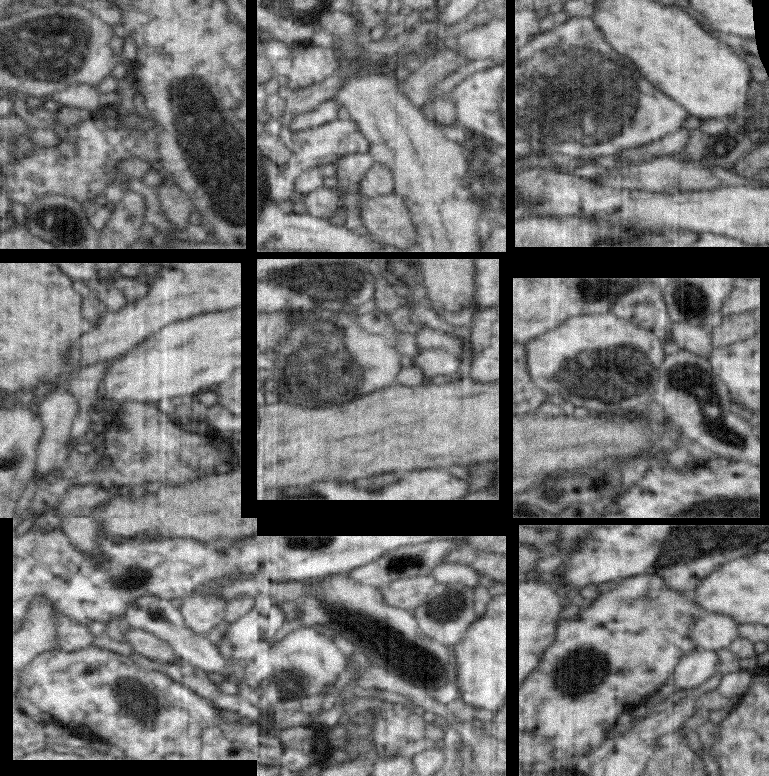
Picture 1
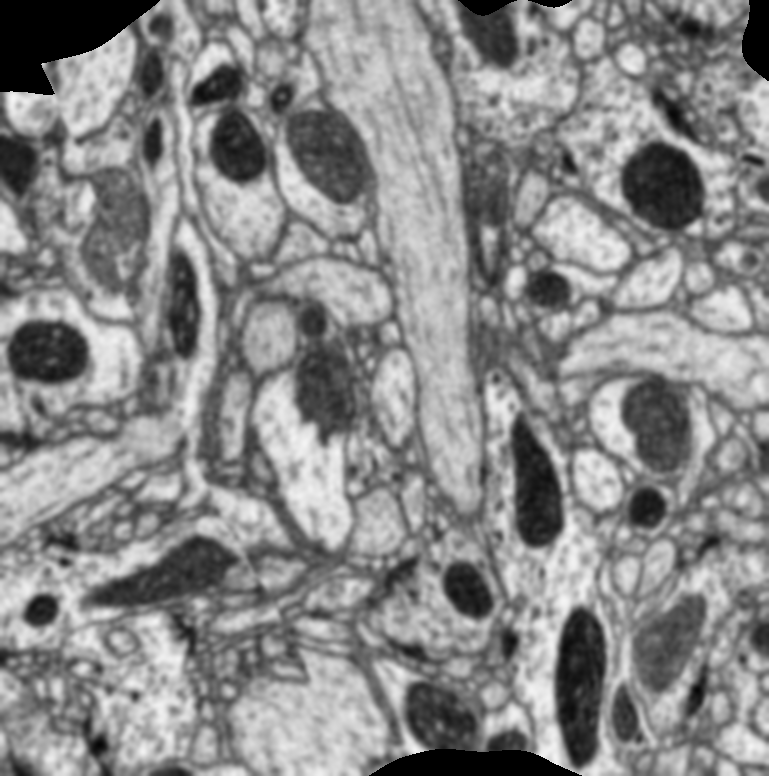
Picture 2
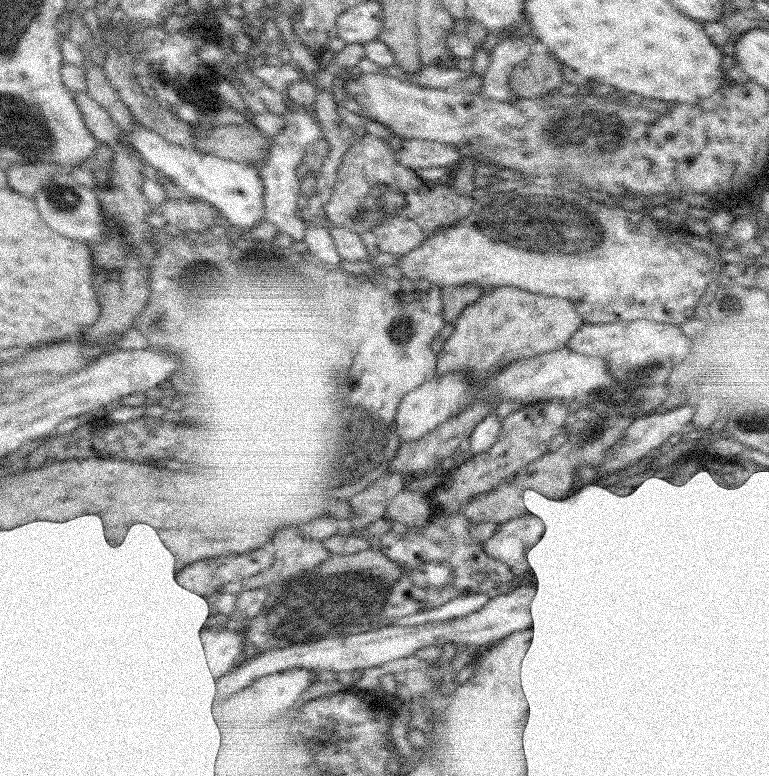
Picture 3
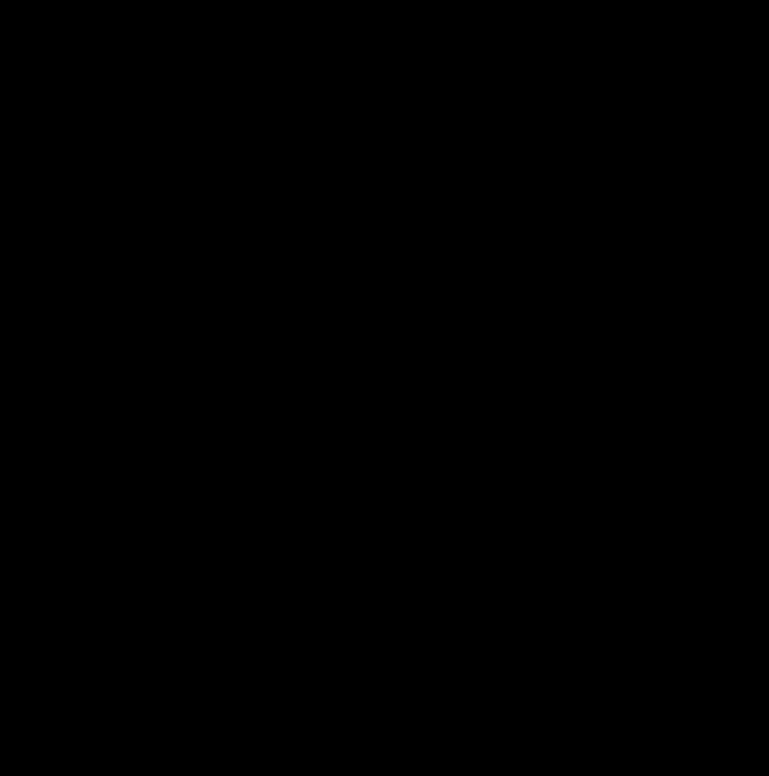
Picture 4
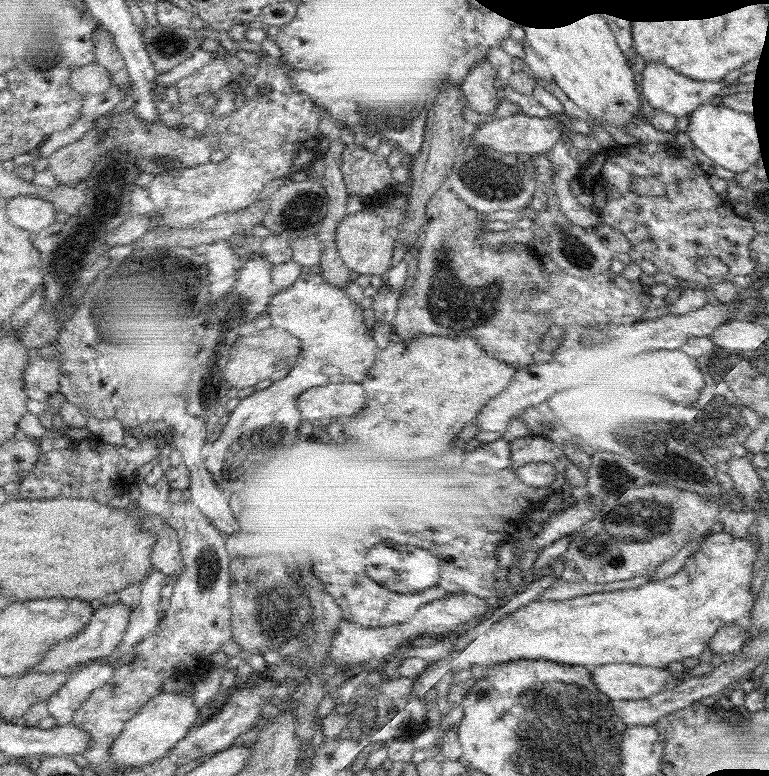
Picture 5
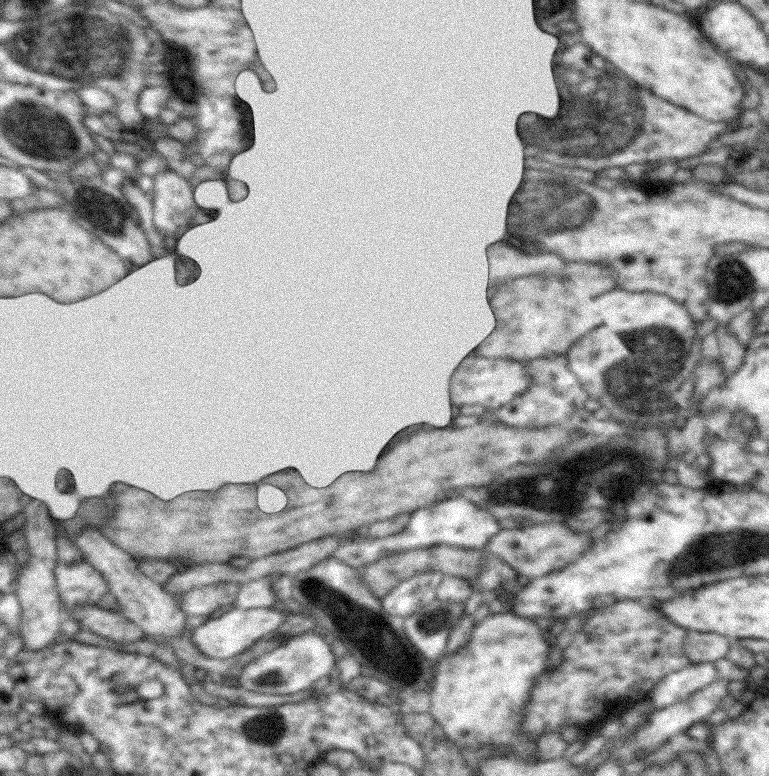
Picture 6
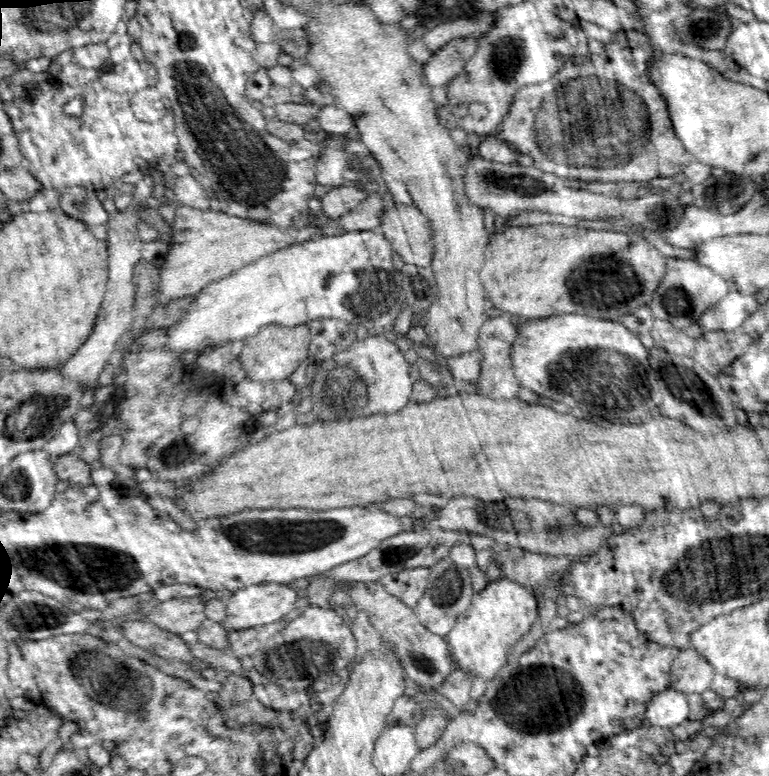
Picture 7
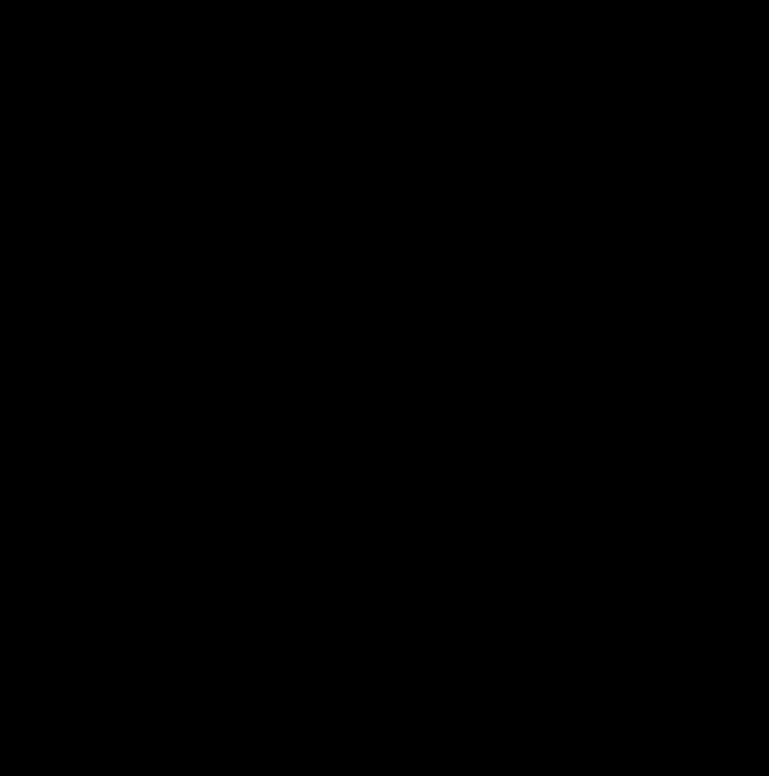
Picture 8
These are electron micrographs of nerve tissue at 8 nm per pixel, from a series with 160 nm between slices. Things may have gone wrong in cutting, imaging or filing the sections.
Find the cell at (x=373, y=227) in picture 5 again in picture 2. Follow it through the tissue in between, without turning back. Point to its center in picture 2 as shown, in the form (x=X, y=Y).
(x=271, y=338)

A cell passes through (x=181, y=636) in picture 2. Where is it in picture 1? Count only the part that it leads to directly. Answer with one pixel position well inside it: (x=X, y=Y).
(x=81, y=166)

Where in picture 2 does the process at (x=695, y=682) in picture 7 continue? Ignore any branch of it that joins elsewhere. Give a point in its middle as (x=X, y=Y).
(x=588, y=39)

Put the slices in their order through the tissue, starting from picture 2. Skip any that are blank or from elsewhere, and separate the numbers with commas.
2, 7, 1, 6, 3, 5

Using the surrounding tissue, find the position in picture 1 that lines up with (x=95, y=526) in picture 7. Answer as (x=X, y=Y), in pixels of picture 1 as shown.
(x=124, y=528)

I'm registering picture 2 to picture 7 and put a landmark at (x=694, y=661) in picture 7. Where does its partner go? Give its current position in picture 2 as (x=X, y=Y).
(x=589, y=43)

